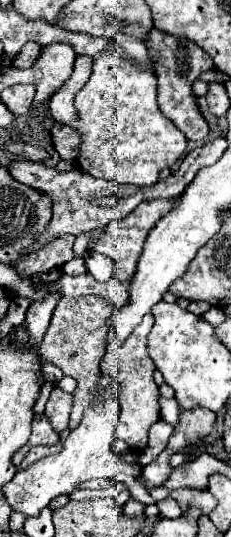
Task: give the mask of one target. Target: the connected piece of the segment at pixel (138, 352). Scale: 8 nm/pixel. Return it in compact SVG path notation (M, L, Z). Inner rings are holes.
M145 314L141 324L135 326L131 336L125 342L117 342L112 331L107 334L107 352L101 360L103 373L115 376L120 384L119 402L120 415L115 436L125 440L129 448L143 450L147 446L147 430L161 418L159 416L159 390L153 382L155 364L147 352L147 336L153 326L153 316Z

